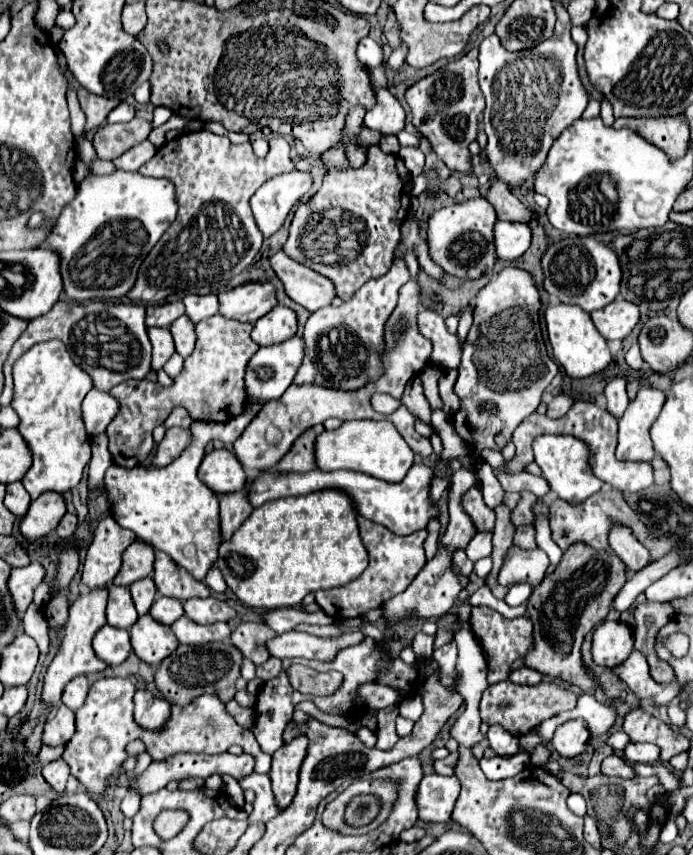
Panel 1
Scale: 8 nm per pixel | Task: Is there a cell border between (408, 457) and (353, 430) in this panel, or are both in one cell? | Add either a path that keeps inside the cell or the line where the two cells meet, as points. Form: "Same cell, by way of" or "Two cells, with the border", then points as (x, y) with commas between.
Same cell, by way of (397, 456)

